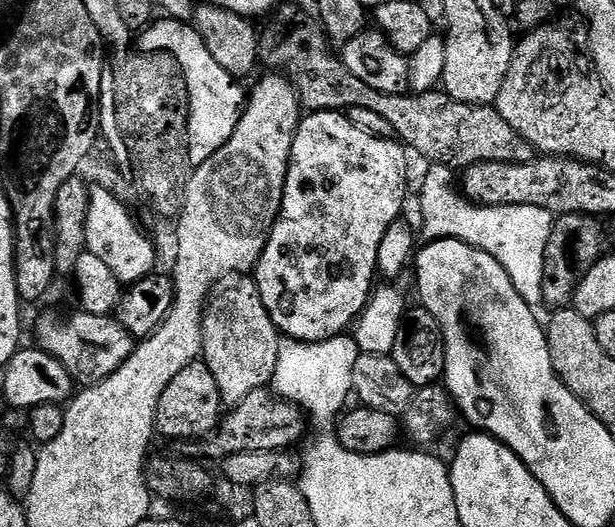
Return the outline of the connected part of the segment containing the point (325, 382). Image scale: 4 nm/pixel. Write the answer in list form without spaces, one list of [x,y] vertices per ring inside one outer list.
[[[404,280],[380,285],[371,296],[366,309],[356,325],[355,342],[348,336],[330,338],[324,342],[298,342],[283,338],[277,352],[277,368],[271,378],[271,386],[278,397],[293,403],[309,415],[310,421],[319,430],[336,425],[337,416],[344,413],[347,397],[353,394],[353,364],[357,364],[360,353],[389,356],[396,344],[397,332],[406,314],[407,292],[410,283]]]

